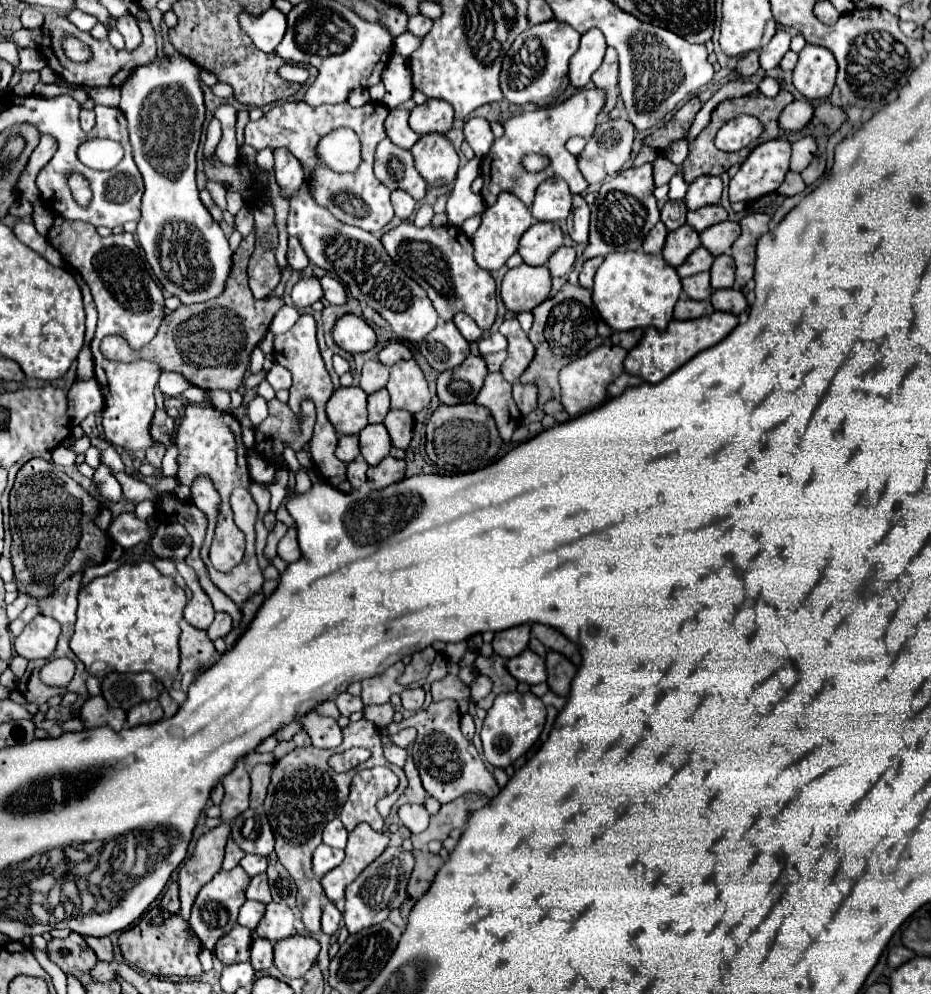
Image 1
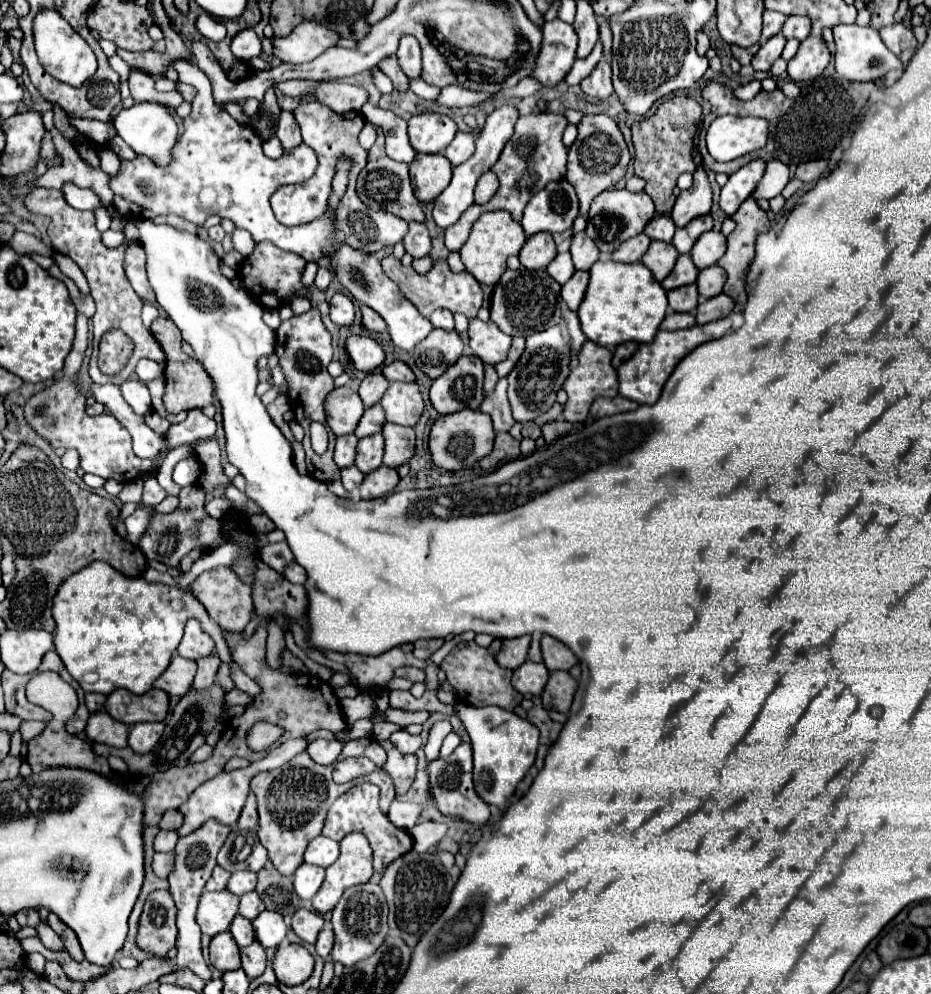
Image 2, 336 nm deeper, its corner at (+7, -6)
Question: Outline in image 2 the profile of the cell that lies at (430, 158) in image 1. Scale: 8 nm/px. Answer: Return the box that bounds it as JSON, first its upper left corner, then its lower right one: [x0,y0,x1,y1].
[410,154,452,204]

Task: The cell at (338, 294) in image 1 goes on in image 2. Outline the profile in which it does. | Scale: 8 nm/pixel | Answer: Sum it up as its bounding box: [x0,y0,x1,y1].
[330,292,354,326]

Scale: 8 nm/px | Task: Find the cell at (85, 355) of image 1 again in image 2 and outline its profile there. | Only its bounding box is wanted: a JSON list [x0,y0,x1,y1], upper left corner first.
[54,252,90,294]

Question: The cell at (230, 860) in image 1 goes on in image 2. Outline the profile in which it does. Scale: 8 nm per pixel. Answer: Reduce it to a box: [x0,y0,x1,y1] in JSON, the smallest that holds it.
[206,866,230,890]

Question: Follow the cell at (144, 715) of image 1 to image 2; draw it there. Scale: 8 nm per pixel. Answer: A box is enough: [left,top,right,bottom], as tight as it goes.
[128,722,164,754]

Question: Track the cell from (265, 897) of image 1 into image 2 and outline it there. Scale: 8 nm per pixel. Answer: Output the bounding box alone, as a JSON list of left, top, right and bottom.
[238,892,264,920]

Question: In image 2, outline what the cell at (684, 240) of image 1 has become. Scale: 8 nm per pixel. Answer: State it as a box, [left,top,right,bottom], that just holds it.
[642,242,678,282]

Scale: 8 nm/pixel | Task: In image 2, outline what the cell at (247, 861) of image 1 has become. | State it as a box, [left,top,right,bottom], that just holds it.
[228,872,256,896]

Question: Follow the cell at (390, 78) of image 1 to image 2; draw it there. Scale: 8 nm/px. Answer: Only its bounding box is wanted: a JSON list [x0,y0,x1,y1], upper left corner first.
[360,122,376,150]

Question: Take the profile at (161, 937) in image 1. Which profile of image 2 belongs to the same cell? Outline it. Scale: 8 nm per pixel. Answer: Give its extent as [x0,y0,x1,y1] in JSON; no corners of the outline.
[138,890,176,958]

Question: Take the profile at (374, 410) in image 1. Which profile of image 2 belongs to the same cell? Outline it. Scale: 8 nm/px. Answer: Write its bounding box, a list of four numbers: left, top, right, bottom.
[354,404,384,438]

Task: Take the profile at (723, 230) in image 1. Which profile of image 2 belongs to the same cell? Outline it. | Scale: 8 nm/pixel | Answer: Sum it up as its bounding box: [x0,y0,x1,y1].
[690,230,726,270]

